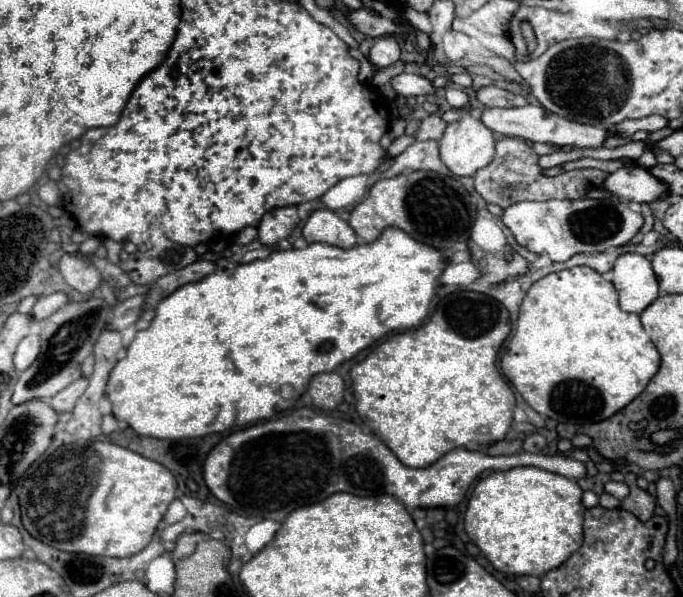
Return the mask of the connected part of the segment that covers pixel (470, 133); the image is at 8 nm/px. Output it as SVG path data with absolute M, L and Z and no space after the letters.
M465 115L461 121L449 123L439 145L441 145L441 161L457 177L473 177L479 169L487 167L495 155L493 131L487 129L479 119L475 119L471 115Z

